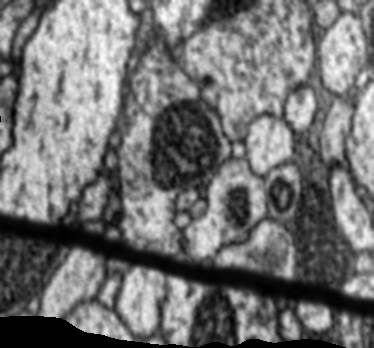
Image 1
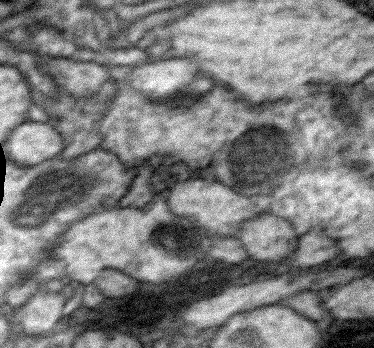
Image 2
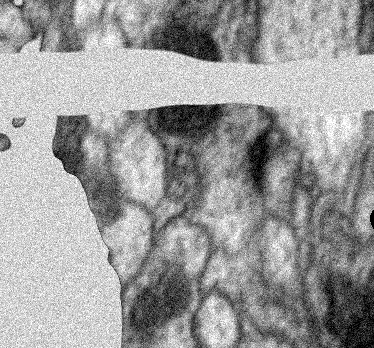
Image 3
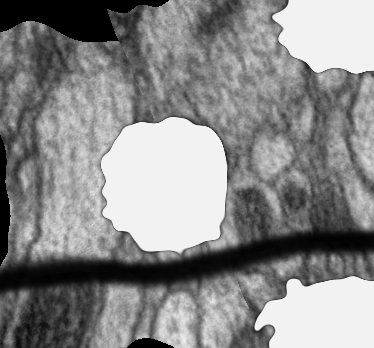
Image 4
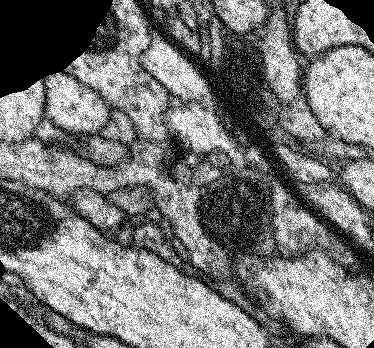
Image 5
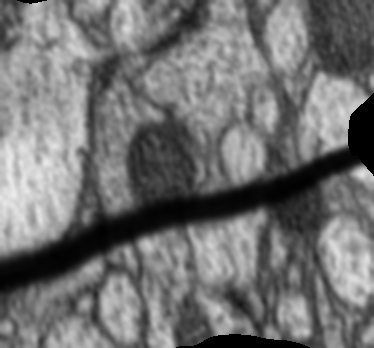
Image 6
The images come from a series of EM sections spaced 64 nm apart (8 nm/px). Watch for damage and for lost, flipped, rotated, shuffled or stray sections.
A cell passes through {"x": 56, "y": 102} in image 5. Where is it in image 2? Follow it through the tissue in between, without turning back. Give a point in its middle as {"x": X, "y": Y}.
{"x": 32, "y": 144}

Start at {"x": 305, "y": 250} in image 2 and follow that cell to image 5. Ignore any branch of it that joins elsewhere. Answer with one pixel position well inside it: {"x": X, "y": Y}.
{"x": 305, "y": 168}

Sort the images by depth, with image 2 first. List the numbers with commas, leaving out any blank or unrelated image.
2, 3, 6, 1, 4, 5

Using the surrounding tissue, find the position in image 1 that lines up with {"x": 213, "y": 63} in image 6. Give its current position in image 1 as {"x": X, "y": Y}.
{"x": 256, "y": 42}

